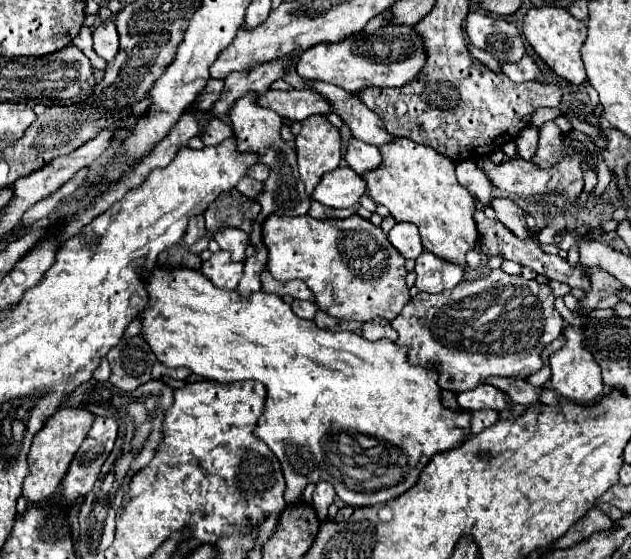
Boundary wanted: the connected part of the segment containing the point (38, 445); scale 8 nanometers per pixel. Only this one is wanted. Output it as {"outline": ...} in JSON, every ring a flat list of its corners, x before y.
{"outline":[[61,408,61,410,57,410,57,414,53,414,45,422,45,426,41,428,41,434,35,434,31,450,29,450,29,458,27,458,29,474,27,474,25,484,23,484,23,496,27,502,39,504,39,502,55,496,55,492,61,484,61,476,65,476,77,448,85,440,87,432,91,430,93,420,95,420,95,414,91,414,89,410]]}

